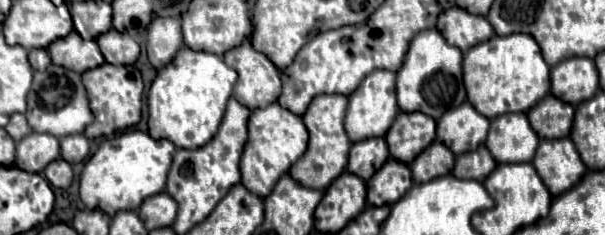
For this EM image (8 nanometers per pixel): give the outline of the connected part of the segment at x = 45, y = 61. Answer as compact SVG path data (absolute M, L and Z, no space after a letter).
M30 50L28 60L30 60L32 68L38 70L38 72L44 72L50 66L50 56L48 56L46 50Z

